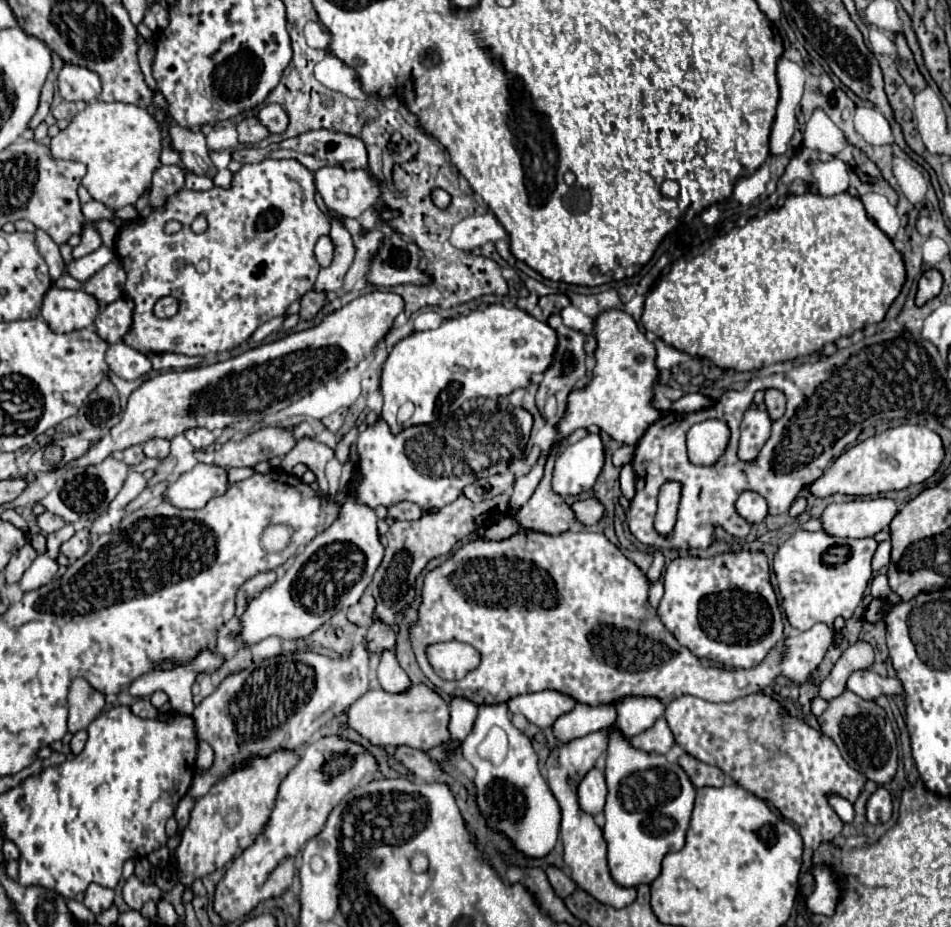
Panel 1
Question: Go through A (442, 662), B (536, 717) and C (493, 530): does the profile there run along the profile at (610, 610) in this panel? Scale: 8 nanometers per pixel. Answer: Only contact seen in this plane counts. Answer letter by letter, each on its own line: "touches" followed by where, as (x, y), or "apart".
A: touches (460, 642)
B: touches (543, 690)
C: touches (501, 538)

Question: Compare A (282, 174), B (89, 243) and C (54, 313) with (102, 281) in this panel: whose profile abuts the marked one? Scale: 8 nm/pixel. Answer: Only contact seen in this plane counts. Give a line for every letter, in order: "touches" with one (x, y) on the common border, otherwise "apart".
A: touches (124, 272)
B: apart
C: touches (91, 296)

